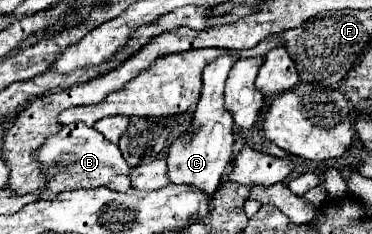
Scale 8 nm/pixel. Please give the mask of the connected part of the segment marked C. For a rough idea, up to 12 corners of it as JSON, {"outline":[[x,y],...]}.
{"outline":[[236,60],[202,74],[190,128],[168,148],[172,184],[216,192],[234,152],[224,82]]}

